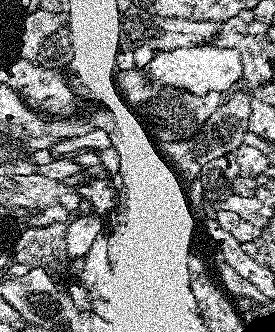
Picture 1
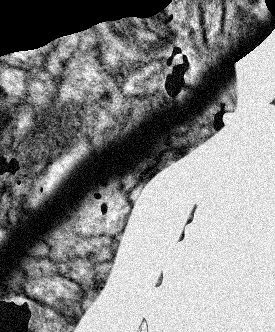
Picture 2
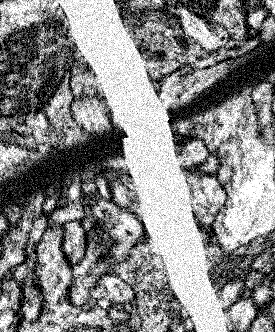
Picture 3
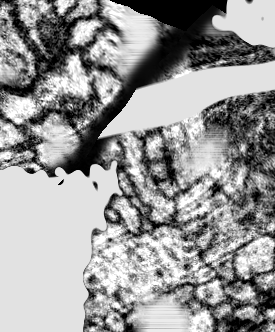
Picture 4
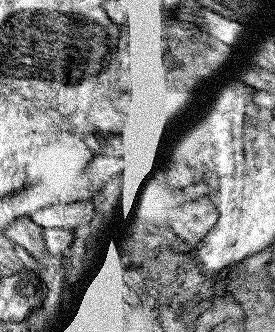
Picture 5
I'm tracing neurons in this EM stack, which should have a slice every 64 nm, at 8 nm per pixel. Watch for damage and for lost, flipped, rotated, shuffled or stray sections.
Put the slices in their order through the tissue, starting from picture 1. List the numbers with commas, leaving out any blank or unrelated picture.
1, 2, 3, 5, 4

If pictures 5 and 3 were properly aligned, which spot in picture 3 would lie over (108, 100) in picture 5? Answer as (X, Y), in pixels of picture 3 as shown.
(72, 115)

